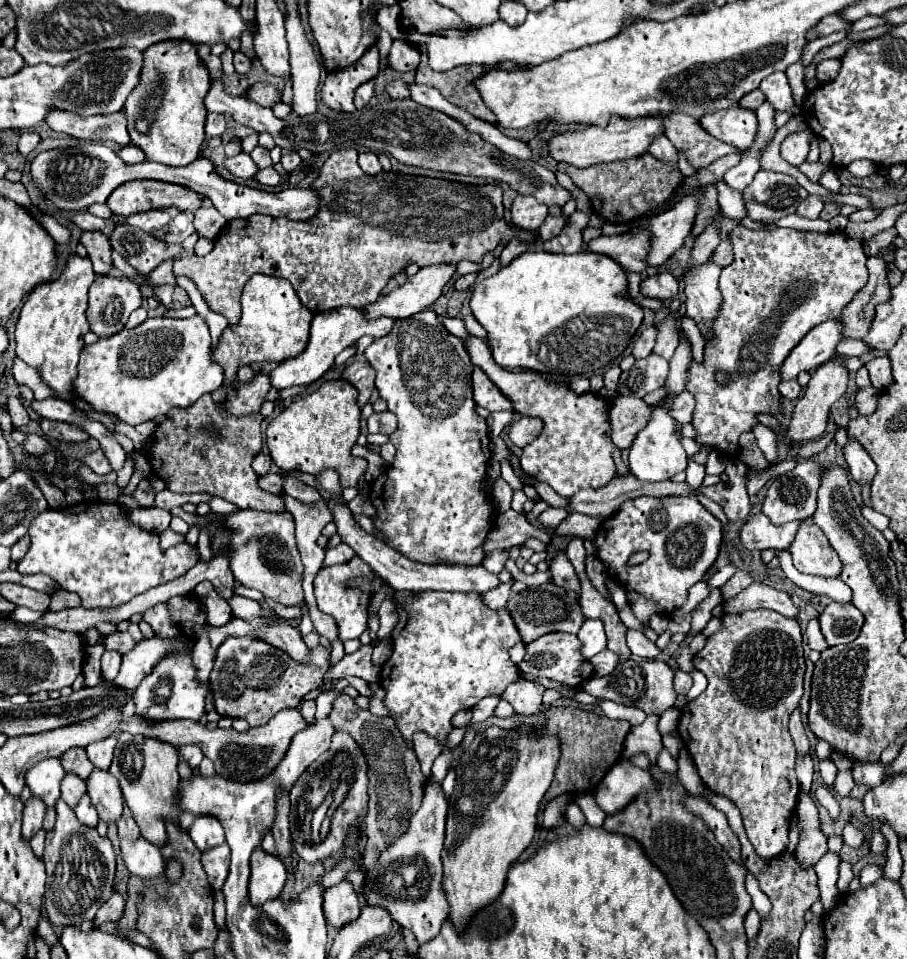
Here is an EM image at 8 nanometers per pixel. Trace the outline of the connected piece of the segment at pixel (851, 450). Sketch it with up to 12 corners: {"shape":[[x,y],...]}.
{"shape":[[852,437],[844,447],[856,483],[872,481],[876,465]]}

